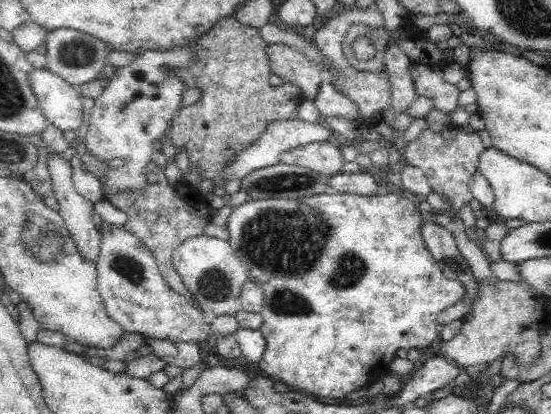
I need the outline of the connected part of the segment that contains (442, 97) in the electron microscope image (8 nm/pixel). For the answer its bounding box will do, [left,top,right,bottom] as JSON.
[408,64,458,113]

